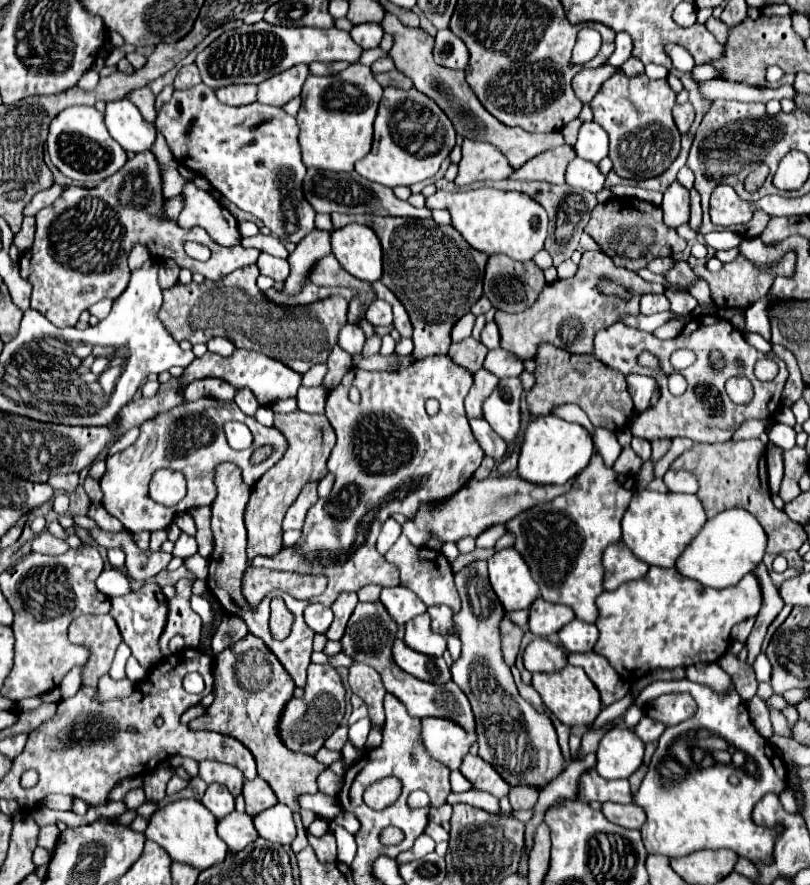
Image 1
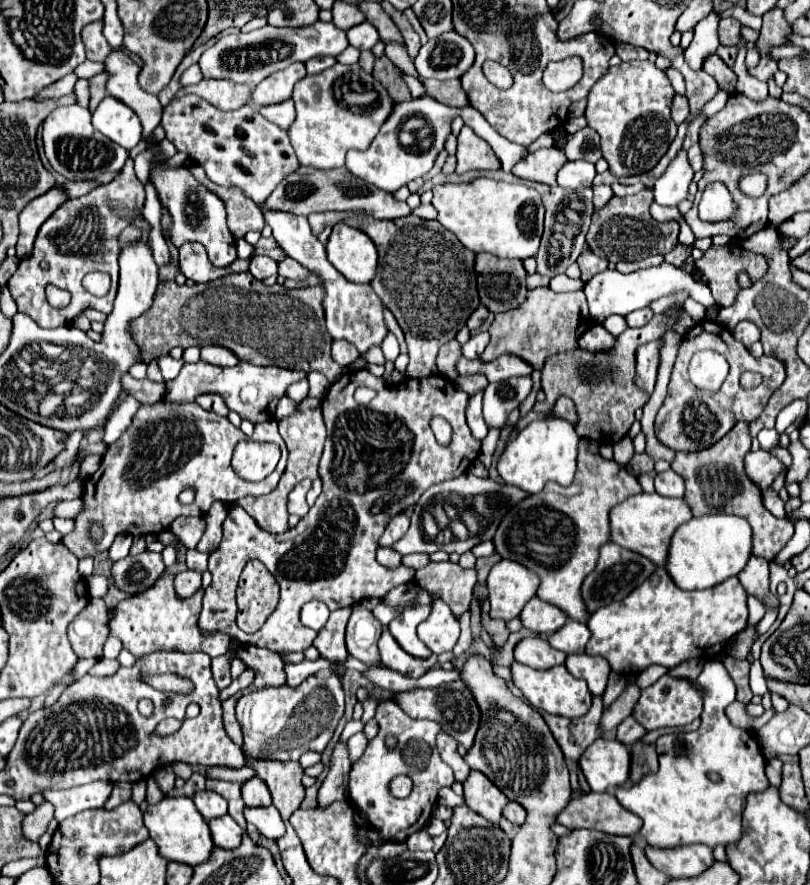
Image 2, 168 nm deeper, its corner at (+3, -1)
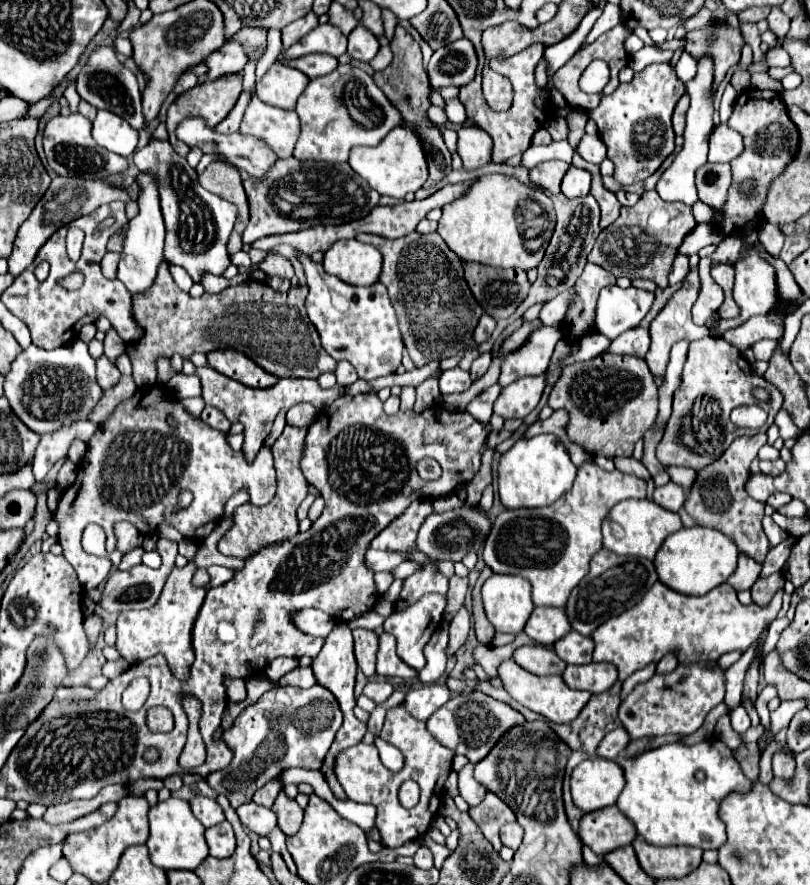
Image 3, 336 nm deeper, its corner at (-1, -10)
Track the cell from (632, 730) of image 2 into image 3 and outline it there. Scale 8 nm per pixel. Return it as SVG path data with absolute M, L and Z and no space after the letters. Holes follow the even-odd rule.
M620 726L620 730L612 730L612 732L608 732L604 738L602 738L602 742L600 742L600 746L596 748L596 754L600 756L600 758L604 758L604 760L614 760L616 756L620 756L624 750L626 750L626 744L630 742L630 736L628 736L628 732Z

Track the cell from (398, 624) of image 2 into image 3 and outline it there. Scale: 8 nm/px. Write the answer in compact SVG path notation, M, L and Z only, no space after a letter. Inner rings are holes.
M432 592L432 594L424 594L418 602L406 606L404 610L398 610L394 614L390 614L386 620L384 620L384 630L394 634L396 640L398 640L398 656L414 670L422 670L426 666L426 658L422 654L422 648L426 646L426 642L430 640L430 636L434 634L436 626L440 624L442 620L442 612L444 612L444 606L446 606L446 598L438 592Z

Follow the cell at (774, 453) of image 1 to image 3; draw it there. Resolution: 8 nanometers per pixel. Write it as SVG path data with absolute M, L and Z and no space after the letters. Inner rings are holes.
M766 516L766 518L764 518L764 532L766 532L766 536L768 536L770 548L778 546L778 544L780 544L782 540L786 540L786 536L788 536L780 526L776 526L776 524L774 524L774 520L772 520L770 516Z

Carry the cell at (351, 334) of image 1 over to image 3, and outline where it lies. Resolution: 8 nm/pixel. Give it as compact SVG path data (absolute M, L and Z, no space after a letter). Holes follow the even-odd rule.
M338 362L338 368L336 368L336 378L338 378L338 384L342 388L354 384L358 378L356 378L356 370L350 366L350 362Z

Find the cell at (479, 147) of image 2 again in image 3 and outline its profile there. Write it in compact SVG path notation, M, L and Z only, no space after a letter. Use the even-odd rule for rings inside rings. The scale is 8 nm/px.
M464 124L458 130L458 154L464 162L464 170L476 170L490 162L492 138L474 124Z

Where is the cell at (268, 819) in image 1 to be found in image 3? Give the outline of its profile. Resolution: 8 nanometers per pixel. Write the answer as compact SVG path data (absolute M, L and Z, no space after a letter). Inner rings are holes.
M254 802L242 804L240 808L236 808L236 814L240 816L244 828L258 836L266 836L270 830L276 828L276 816L272 816L272 810Z

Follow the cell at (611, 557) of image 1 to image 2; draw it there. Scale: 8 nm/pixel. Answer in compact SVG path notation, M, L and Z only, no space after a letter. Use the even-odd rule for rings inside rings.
M606 543L602 545L600 549L600 559L598 559L598 565L596 569L584 579L584 585L582 585L582 597L586 601L586 607L590 613L594 613L598 607L602 605L608 605L608 601L620 601L624 599L632 589L636 589L636 585L644 583L650 573L656 569L656 565L652 561L648 561L646 557L634 553L634 551L628 551L616 543Z

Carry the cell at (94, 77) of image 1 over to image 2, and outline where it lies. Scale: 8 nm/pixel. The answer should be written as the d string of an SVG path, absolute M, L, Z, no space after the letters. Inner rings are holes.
M74 73L62 77L60 81L56 81L56 85L50 85L48 89L44 89L44 93L38 93L36 99L44 99L44 97L62 97L62 95L68 95L74 91L74 85L76 85L78 77Z

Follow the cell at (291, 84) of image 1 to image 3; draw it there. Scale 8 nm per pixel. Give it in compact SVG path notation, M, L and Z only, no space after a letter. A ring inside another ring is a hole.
M274 62L268 68L268 72L260 78L256 86L256 94L260 96L262 102L288 110L294 108L298 96L304 92L308 82L310 80L304 72Z

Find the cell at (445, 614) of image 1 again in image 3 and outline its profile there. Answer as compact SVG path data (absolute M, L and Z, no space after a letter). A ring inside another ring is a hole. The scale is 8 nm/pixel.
M440 624L428 644L424 646L424 656L426 656L426 666L424 670L418 672L418 682L420 684L434 684L444 676L446 670L446 658L444 658L444 646L448 644L448 624Z

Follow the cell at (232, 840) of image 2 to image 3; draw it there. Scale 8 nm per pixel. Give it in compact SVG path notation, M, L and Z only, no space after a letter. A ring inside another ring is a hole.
M224 820L216 826L206 828L206 844L210 848L210 856L228 858L236 850L236 838L232 826Z

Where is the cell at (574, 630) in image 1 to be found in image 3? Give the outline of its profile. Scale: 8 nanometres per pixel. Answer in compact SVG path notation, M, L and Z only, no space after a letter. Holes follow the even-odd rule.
M574 630L568 632L564 638L560 638L554 644L556 654L566 662L566 664L590 664L592 662L592 650L594 642L590 636L576 634Z

